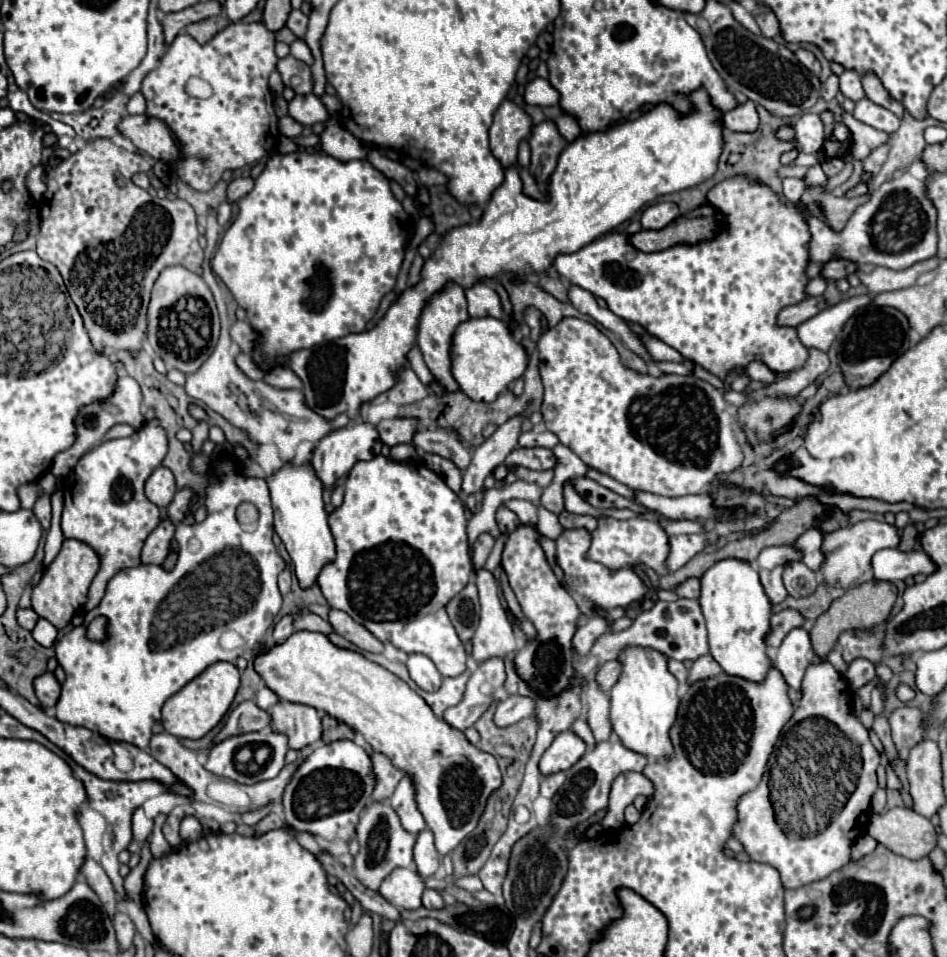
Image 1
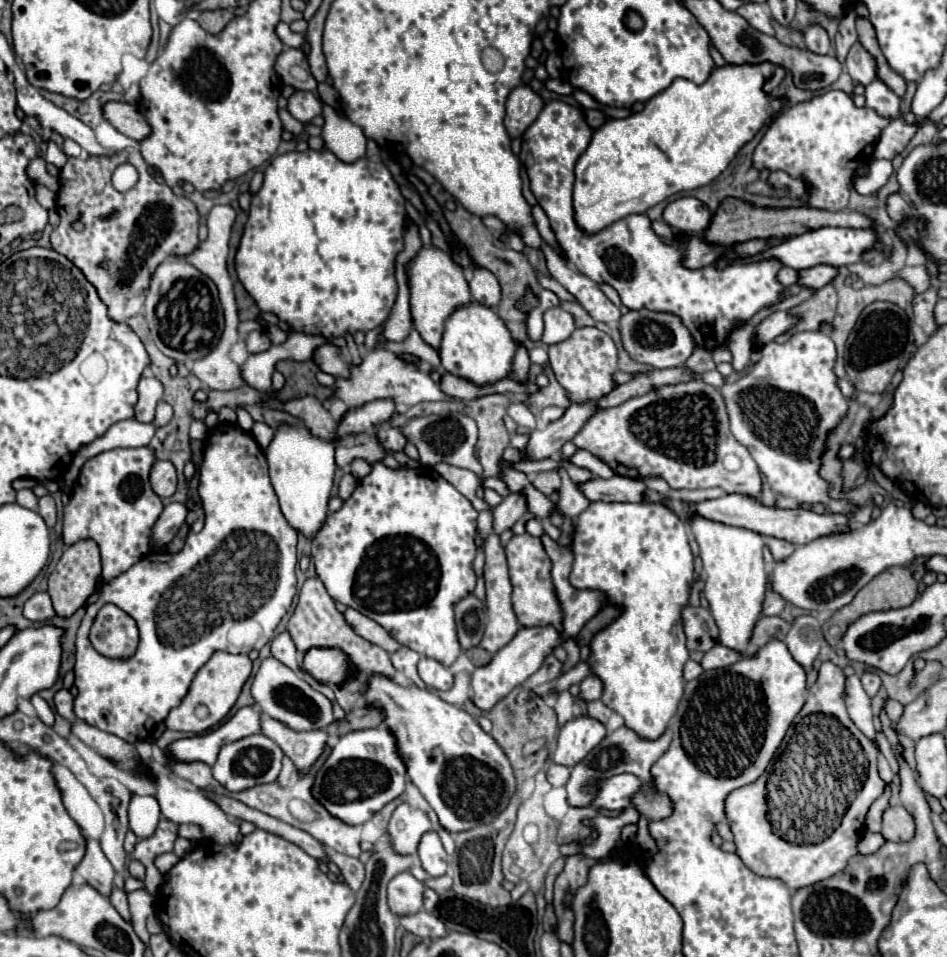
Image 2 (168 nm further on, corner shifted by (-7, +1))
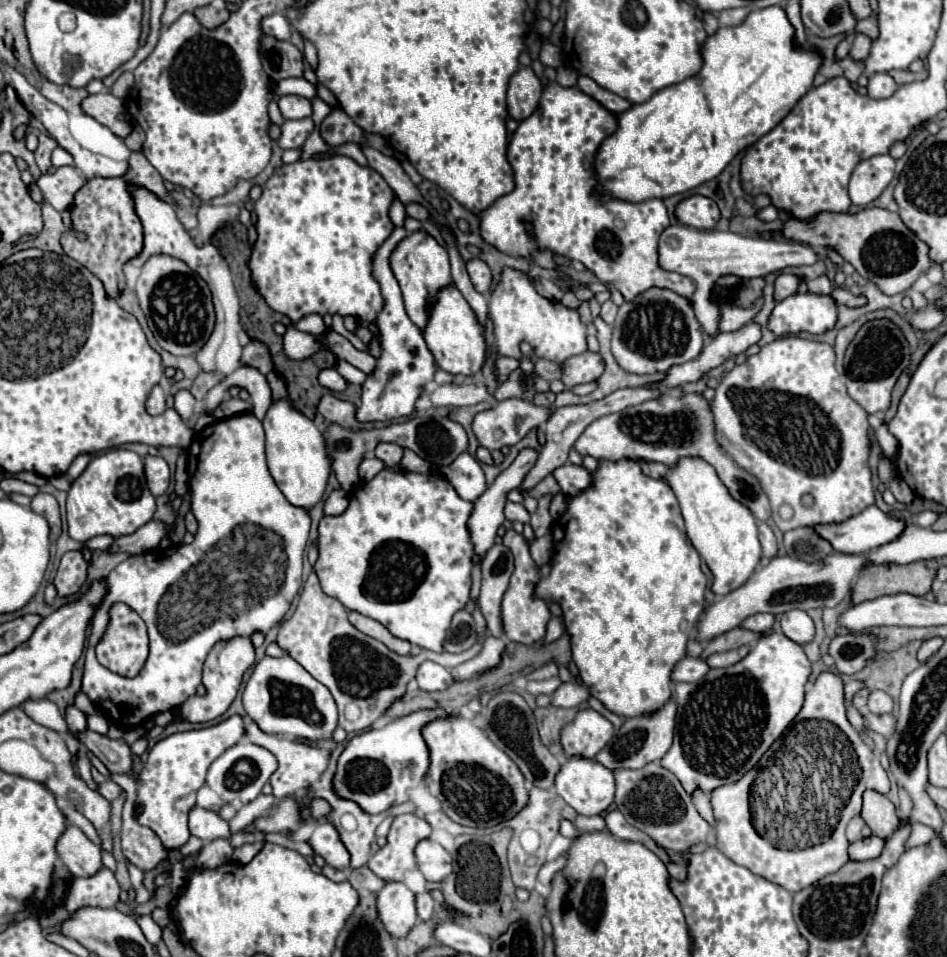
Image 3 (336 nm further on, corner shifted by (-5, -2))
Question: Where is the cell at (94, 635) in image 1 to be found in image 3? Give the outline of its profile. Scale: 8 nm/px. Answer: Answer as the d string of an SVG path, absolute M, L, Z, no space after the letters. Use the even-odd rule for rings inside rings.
M115 604L111 608L111 622L107 626L107 632L97 646L97 660L111 672L125 678L133 678L145 666L147 656L149 656L149 638L147 638L147 628L143 618L127 604Z

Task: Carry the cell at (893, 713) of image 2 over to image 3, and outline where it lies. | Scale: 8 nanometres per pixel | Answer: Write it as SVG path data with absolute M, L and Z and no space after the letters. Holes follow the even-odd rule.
M875 690L875 692L869 694L867 708L869 708L873 714L885 714L885 712L891 712L891 710L893 710L893 700L891 700L885 692Z

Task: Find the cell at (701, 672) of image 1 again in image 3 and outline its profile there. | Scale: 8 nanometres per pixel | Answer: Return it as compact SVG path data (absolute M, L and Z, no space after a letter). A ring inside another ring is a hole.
M741 646L737 650L729 650L729 652L721 652L721 654L715 654L715 656L709 656L707 658L707 664L711 668L727 668L727 666L733 666L737 664L741 658L745 658L749 652L749 646Z

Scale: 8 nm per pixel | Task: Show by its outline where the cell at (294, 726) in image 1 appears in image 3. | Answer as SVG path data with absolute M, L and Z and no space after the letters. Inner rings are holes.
M251 720L245 722L245 738L257 746L263 746L267 748L269 752L275 754L277 762L279 762L279 768L271 774L271 786L273 786L273 796L287 796L287 794L297 794L297 792L307 792L309 786L313 782L317 782L321 778L321 774L325 772L327 764L329 764L329 758L319 750L319 748L313 748L309 744L299 744L299 742L293 742L293 740L285 740L281 736L275 736L275 734L265 734L259 730L259 726Z

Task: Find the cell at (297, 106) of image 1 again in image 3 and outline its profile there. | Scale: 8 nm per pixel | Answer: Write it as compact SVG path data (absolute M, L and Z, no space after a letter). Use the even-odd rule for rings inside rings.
M281 96L279 98L279 110L283 118L287 120L299 120L311 116L311 102L301 96Z

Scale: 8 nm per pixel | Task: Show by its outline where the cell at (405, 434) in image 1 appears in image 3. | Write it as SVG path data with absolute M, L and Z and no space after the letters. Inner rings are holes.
M381 442L381 444L377 444L377 448L375 448L375 456L377 456L387 468L395 468L395 466L401 462L401 458L403 458L403 448L399 448L397 444L385 444L385 442Z

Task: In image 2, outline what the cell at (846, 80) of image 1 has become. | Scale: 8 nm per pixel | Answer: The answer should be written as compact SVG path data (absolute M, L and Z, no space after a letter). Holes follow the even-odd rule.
M855 43L849 49L847 61L845 61L845 71L851 75L851 79L863 87L867 87L875 79L875 69L873 69L873 57L861 49L859 43Z

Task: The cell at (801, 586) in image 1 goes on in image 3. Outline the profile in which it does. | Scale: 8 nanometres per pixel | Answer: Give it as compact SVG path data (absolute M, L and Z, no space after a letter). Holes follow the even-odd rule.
M759 522L759 540L763 546L763 554L767 558L773 558L777 554L777 540L775 540L773 530L765 522Z

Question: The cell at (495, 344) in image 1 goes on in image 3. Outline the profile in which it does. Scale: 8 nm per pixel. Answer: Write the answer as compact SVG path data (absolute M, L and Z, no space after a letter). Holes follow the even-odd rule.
M449 284L437 292L435 302L429 308L429 320L427 320L427 326L423 328L423 338L431 354L435 356L435 362L439 368L455 376L473 376L481 372L481 366L485 360L483 326L477 322L471 306L455 288L455 284Z

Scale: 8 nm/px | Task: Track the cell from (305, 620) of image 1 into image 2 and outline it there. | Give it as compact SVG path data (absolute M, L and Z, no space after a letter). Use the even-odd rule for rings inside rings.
M307 579L299 591L299 601L297 601L297 607L289 619L289 625L287 625L299 653L303 655L305 649L311 649L311 647L339 647L343 649L351 663L357 665L359 669L359 677L355 679L349 679L343 687L337 687L335 689L335 695L337 695L337 701L339 705L347 711L351 707L351 703L355 703L359 697L363 697L365 693L365 679L367 675L371 673L379 673L379 675L387 675L387 677L393 677L395 675L395 669L389 661L389 655L387 651L383 651L381 647L365 641L363 637L359 637L343 619L343 615L335 609L335 601L331 599L331 595L327 593L325 585L319 581L319 579Z

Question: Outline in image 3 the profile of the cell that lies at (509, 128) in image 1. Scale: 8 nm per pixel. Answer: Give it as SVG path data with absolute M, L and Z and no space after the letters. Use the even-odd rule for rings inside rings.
M521 68L517 70L509 80L507 90L507 110L515 120L527 118L539 102L543 88L539 78L535 76L533 68Z

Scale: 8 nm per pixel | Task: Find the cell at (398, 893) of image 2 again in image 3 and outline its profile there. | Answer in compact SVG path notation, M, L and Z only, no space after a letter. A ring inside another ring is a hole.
M403 882L385 884L377 892L377 916L393 938L403 938L417 924L415 894Z

